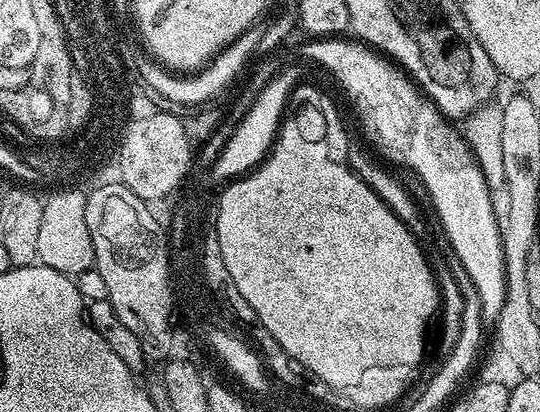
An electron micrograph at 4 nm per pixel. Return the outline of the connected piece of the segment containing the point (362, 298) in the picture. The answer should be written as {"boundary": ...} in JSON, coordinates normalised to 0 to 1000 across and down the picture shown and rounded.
{"boundary":[[[557,221],[539,267],[543,282],[522,311],[522,342],[517,342],[515,362],[500,381],[500,398],[493,398],[485,417],[463,430],[463,437],[426,442],[404,471],[402,580],[407,585],[409,626],[428,670],[428,692],[472,757],[472,779],[494,796],[526,852],[554,876],[585,927],[606,915],[619,934],[643,934],[639,915],[657,915],[657,896],[680,896],[691,881],[761,876],[765,862],[776,862],[776,808],[793,786],[789,779],[809,760],[809,733],[815,728],[809,672],[802,653],[798,663],[791,646],[791,624],[769,587],[774,585],[770,568],[756,556],[754,544],[657,422],[656,410],[639,413],[626,386],[598,374],[598,284],[591,284],[591,235],[583,235],[583,223]]]}

